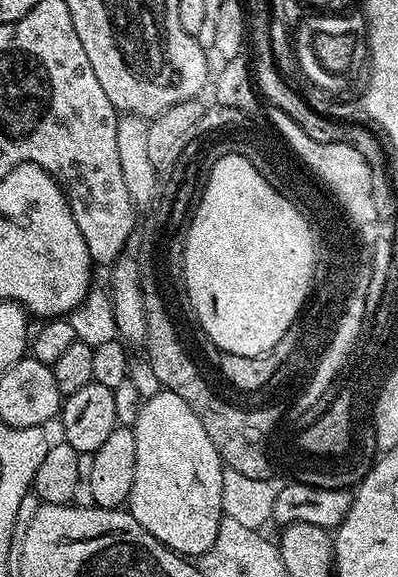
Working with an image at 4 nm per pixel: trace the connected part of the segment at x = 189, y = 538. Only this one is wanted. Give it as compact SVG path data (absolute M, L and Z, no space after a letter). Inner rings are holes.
M157 390L157 393L150 400L148 397L142 403L141 409L139 410L139 418L131 427L135 434L135 482L131 486L131 494L127 501L127 511L133 515L135 522L139 522L139 526L143 526L145 532L151 533L159 543L167 545L178 556L198 558L204 555L215 542L215 534L219 534L219 522L223 515L221 503L223 502L223 476L225 468L221 463L221 455L215 450L211 438L207 438L207 430L203 430L203 422L199 422L199 418L195 416L195 410L191 410L191 406L179 394Z

